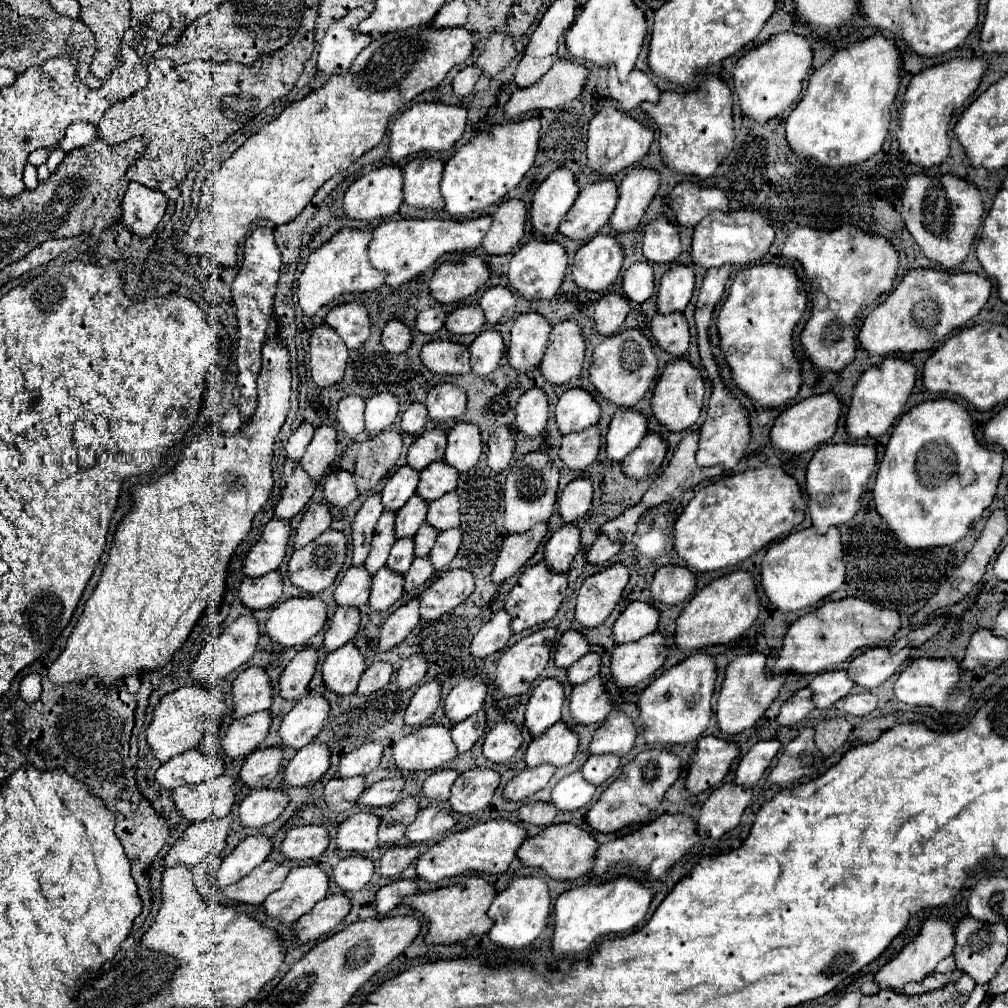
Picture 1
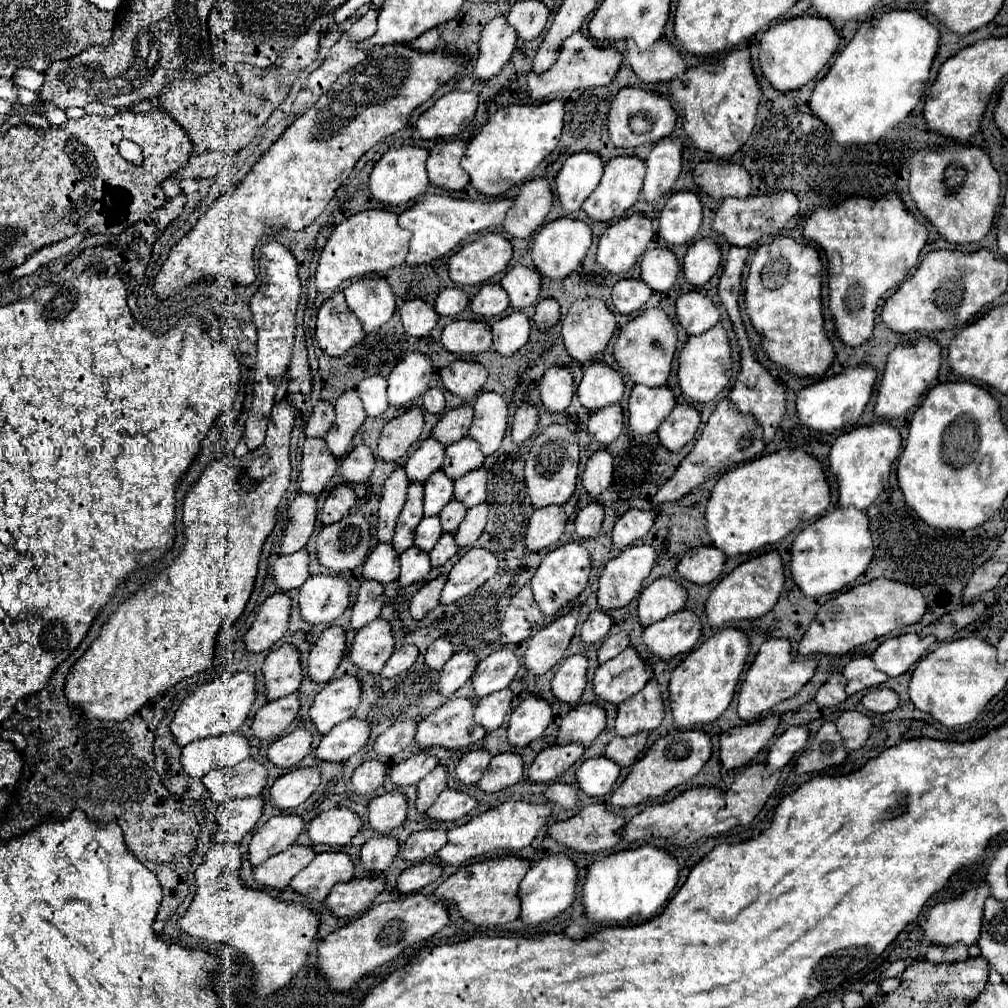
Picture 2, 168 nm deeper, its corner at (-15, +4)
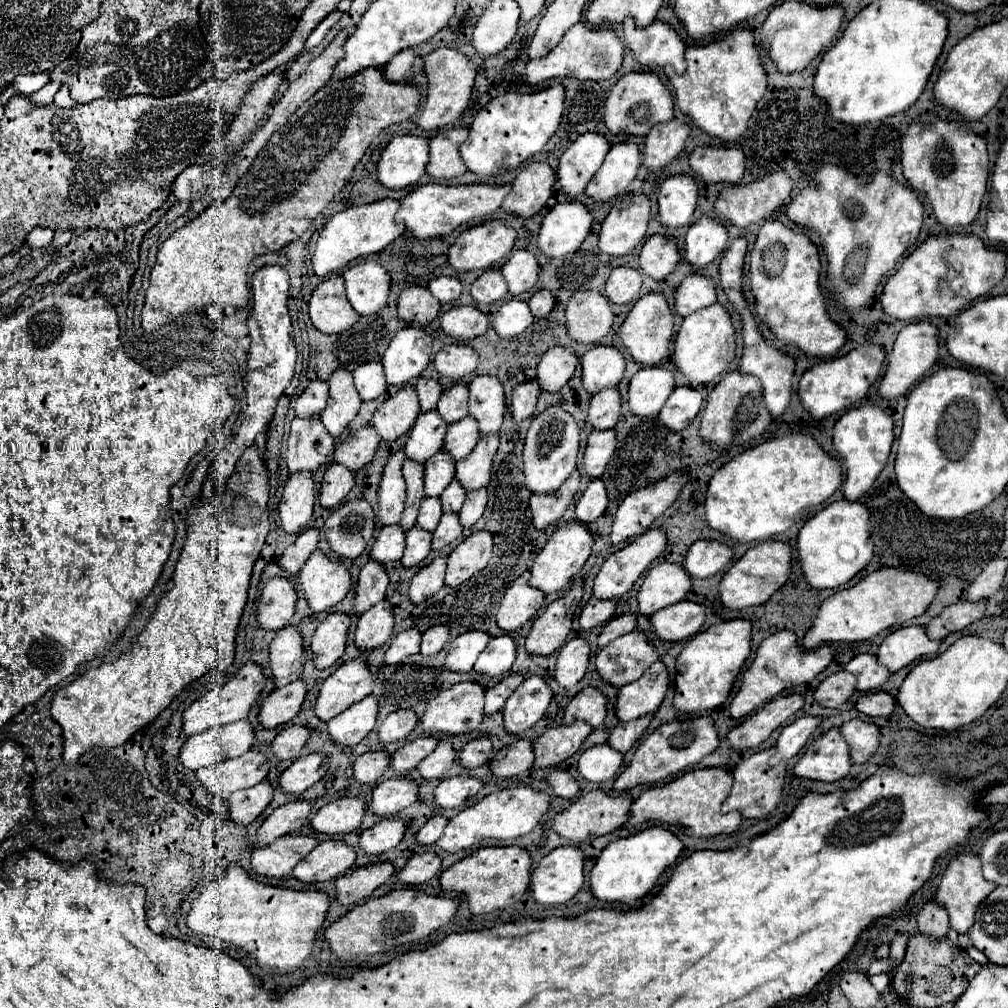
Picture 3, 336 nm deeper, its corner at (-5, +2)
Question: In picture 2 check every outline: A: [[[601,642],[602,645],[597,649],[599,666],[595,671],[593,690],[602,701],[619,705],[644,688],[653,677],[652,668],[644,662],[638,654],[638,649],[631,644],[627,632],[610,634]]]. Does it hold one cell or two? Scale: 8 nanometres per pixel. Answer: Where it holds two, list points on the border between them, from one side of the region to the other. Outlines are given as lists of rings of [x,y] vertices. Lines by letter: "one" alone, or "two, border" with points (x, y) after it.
A: two, border (630, 642), (627, 647), (615, 656), (599, 665)

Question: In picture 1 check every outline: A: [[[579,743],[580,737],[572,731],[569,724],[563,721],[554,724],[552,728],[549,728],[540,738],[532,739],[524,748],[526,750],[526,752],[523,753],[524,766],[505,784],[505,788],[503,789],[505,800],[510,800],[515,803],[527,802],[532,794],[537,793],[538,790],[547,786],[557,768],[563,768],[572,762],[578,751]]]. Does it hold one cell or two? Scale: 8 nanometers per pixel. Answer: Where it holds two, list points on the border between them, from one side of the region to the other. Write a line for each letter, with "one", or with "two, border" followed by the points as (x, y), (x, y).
A: two, border (524, 766), (534, 767), (540, 763), (549, 763), (555, 769)

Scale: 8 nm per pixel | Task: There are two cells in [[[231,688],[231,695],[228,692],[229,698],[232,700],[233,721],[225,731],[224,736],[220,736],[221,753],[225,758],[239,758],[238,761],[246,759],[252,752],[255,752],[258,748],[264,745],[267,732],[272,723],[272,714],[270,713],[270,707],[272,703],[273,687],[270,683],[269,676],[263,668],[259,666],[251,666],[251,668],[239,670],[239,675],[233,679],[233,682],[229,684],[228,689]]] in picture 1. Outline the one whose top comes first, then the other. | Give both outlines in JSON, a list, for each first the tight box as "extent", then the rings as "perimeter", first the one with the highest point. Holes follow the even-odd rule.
[{"extent":[228,666,274,720],"perimeter":[[[251,666],[239,670],[239,675],[229,684],[229,688],[231,688],[231,695],[228,692],[228,696],[232,700],[233,720],[270,710],[274,695],[273,687],[263,668]]]},{"extent":[220,711,271,761],"perimeter":[[[261,711],[233,720],[224,736],[220,736],[223,756],[227,759],[228,756],[239,758],[238,761],[246,759],[246,756],[264,745],[271,720],[270,711]]]}]

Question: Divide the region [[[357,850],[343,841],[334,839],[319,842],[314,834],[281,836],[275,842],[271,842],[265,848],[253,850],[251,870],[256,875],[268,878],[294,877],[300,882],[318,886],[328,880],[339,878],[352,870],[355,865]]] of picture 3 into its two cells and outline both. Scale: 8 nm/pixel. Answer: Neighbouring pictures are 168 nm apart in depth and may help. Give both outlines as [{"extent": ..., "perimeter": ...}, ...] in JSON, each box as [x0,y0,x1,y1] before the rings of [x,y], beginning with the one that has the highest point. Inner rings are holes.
[{"extent":[251,834,319,878],"perimeter":[[[314,834],[281,836],[265,848],[253,850],[251,870],[268,878],[291,878],[291,872],[302,858],[319,843]]]},{"extent":[291,839,356,887],"perimeter":[[[336,839],[324,840],[296,864],[291,877],[315,887],[352,870],[356,856],[353,846]]]}]

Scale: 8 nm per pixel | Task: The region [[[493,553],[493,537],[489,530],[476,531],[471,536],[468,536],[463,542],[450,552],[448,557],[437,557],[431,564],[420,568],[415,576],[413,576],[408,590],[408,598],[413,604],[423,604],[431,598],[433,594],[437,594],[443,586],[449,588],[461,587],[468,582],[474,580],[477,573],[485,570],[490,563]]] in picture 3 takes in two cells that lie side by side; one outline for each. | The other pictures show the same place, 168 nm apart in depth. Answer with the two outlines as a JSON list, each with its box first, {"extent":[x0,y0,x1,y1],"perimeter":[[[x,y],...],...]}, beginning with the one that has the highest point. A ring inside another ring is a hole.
[{"extent":[444,530,493,588],"perimeter":[[[489,530],[476,531],[450,552],[444,584],[449,588],[461,587],[474,580],[477,573],[485,570],[493,553],[493,537]]]},{"extent":[408,557,447,604],"perimeter":[[[437,557],[431,564],[420,568],[413,576],[408,590],[408,598],[413,604],[423,604],[445,586],[447,557]]]}]

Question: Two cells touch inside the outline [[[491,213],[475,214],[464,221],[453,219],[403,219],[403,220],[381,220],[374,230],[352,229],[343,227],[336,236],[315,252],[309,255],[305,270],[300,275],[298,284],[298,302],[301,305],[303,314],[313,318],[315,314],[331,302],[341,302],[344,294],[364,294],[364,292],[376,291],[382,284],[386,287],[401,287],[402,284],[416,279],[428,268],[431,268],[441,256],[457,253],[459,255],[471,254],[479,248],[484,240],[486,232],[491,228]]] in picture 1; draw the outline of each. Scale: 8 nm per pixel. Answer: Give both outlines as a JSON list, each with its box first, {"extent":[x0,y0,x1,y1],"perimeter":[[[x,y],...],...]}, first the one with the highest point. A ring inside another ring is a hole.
[{"extent":[368,213,491,287],"perimeter":[[[491,213],[475,214],[464,221],[453,219],[403,219],[381,220],[372,230],[368,257],[371,265],[387,274],[384,284],[386,287],[401,287],[402,284],[416,279],[428,268],[431,268],[441,256],[457,253],[471,254],[479,248],[486,232],[491,228]]]},{"extent":[298,227,387,318],"perimeter":[[[343,227],[336,236],[315,252],[309,255],[305,270],[300,275],[298,284],[298,302],[303,314],[313,318],[315,314],[331,302],[341,302],[344,294],[364,294],[376,291],[384,284],[387,274],[371,265],[368,257],[369,244],[372,239],[372,230],[352,229]]]}]

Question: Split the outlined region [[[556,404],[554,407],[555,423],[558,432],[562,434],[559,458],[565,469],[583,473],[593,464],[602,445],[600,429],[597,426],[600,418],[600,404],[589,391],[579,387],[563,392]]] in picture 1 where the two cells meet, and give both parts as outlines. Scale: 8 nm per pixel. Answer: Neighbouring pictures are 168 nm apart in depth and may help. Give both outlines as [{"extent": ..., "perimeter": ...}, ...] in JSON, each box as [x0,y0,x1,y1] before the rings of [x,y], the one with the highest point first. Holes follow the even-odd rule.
[{"extent":[554,388,600,436],"perimeter":[[[571,388],[561,394],[554,409],[555,423],[562,436],[587,430],[597,425],[600,416],[600,404],[589,391]]]},{"extent":[559,425,602,472],"perimeter":[[[597,425],[562,436],[559,458],[567,470],[582,472],[586,470],[598,456],[602,438]]]}]

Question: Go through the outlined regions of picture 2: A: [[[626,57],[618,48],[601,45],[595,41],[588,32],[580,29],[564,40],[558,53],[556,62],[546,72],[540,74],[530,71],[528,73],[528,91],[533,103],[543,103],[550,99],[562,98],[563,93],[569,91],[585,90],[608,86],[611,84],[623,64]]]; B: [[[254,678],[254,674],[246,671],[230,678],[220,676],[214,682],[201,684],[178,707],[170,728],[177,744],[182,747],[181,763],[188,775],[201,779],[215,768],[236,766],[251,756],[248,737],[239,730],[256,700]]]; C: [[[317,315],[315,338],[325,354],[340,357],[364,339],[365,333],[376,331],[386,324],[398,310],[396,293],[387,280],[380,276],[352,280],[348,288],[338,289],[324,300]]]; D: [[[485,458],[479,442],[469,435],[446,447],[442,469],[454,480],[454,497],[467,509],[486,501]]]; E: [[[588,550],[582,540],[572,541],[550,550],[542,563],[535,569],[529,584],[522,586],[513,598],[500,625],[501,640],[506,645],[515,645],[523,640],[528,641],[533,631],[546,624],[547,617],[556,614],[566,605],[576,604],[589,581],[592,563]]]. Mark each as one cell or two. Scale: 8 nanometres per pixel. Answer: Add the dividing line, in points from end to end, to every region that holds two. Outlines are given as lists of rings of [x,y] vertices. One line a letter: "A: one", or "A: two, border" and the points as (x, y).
A: one
B: two, border (238, 731), (197, 738), (182, 747)
C: two, border (343, 289), (345, 302), (355, 313), (365, 332)
D: two, border (483, 465), (466, 471), (454, 480)
E: two, border (529, 584), (533, 600), (546, 617)

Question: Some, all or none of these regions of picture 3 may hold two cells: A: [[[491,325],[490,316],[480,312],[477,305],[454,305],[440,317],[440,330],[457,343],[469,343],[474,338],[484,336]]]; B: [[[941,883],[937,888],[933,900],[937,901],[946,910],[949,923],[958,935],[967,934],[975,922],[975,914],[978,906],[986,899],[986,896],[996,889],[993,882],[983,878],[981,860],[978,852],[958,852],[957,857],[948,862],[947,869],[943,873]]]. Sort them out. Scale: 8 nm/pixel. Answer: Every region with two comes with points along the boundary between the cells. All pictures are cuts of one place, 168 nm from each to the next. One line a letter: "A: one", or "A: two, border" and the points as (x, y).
A: one
B: one

